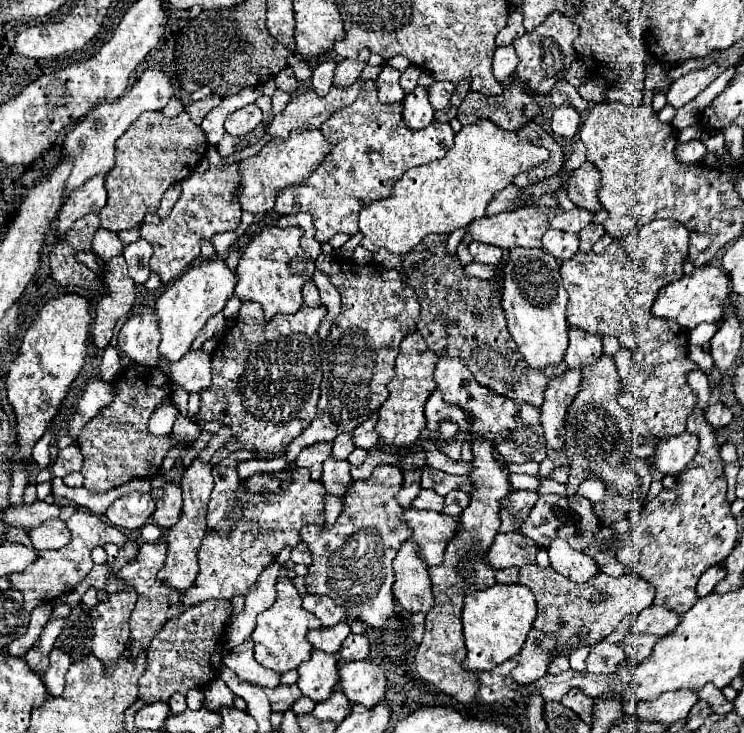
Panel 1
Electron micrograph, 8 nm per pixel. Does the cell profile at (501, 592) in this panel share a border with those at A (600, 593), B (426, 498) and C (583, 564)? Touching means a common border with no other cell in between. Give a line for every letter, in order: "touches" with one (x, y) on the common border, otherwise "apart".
A: touches (535, 600)
B: apart
C: apart

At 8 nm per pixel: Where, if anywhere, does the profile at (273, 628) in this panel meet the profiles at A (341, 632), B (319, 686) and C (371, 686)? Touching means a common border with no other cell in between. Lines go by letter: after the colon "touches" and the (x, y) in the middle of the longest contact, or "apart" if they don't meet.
A: touches (308, 640)
B: touches (305, 660)
C: apart

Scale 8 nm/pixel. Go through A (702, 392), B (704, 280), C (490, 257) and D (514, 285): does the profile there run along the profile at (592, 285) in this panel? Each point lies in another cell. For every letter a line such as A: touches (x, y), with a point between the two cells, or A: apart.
A: touches (690, 385)
B: touches (667, 318)
C: apart
D: touches (566, 294)

